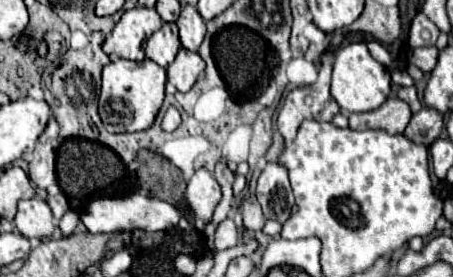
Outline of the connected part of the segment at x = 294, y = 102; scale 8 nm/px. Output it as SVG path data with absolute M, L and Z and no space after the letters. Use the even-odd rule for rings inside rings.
M325 55L321 59L319 79L313 85L299 87L287 93L277 117L277 129L283 135L285 143L291 143L295 139L301 121L305 119L331 121L341 111L341 107L335 103L335 99L329 93L331 63L333 57Z

